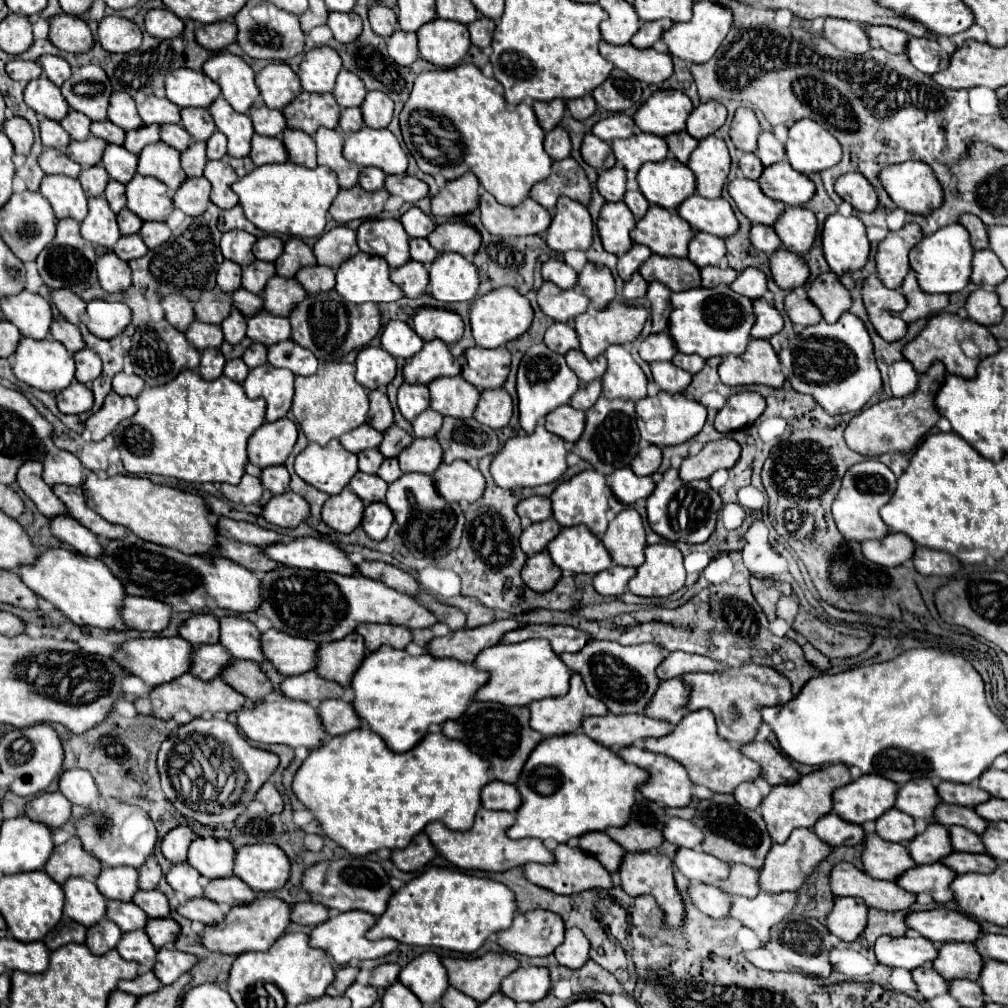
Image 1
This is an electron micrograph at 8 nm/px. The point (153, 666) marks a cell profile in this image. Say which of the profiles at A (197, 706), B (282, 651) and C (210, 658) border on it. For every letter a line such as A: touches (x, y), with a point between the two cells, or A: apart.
A: touches (171, 680)
B: apart
C: touches (191, 659)

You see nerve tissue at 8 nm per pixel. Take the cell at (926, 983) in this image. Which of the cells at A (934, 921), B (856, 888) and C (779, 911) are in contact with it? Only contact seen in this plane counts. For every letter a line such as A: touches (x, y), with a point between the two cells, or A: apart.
A: apart
B: apart
C: apart

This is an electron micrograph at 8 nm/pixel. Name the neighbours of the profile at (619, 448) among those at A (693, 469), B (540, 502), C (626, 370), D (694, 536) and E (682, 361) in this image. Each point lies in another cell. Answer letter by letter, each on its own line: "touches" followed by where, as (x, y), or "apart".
A: apart
B: apart
C: touches (617, 398)
D: apart
E: apart

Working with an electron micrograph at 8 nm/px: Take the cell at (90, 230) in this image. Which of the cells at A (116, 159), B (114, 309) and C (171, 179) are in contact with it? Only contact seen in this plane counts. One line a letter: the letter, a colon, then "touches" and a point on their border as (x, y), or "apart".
A: apart
B: apart
C: apart

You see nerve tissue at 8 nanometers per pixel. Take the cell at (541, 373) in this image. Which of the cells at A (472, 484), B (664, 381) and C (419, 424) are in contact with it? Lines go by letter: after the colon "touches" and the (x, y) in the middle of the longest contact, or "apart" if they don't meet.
A: apart
B: apart
C: apart

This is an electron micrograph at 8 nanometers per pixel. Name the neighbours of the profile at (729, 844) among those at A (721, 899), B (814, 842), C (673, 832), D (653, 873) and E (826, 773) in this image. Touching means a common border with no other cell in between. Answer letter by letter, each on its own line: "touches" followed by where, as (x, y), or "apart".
A: apart
B: touches (765, 856)
C: touches (701, 831)
D: apart
E: touches (765, 826)

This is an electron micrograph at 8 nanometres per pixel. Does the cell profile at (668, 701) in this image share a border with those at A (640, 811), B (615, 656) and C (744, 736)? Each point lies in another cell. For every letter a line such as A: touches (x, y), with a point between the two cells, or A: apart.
A: apart
B: touches (653, 698)
C: touches (690, 693)

